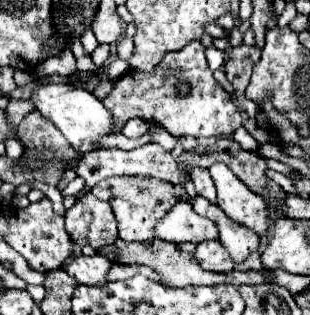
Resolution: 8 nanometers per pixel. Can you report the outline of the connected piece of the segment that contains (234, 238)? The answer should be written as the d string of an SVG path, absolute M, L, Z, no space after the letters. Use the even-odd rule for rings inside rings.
M205 206L201 212L203 214L207 214L207 212L211 214L213 222L215 222L215 226L219 230L219 240L231 252L235 262L243 262L251 252L257 250L259 236L253 230L249 230L247 226L241 226L241 224L233 222L231 218L227 218L227 214L223 210L217 216L215 206L211 206L211 208Z

